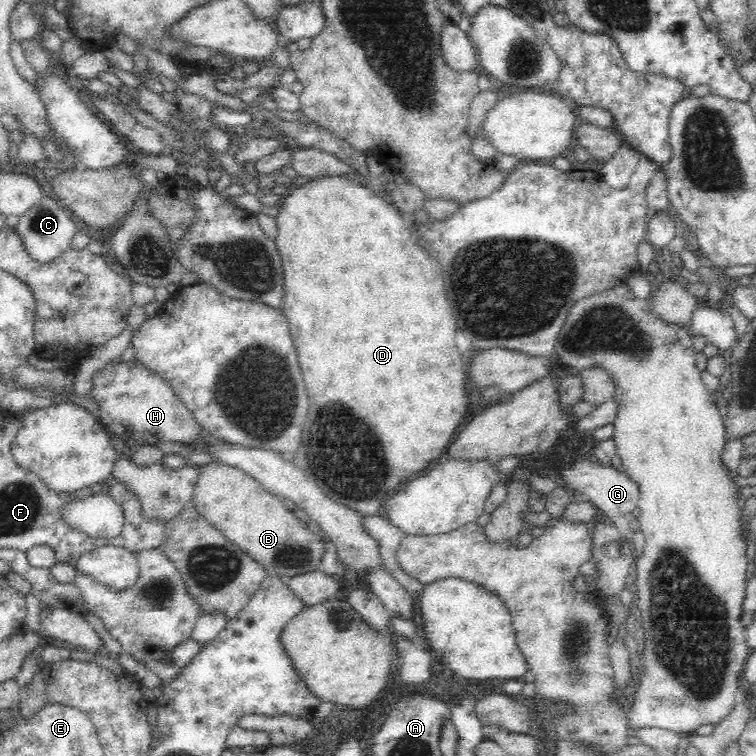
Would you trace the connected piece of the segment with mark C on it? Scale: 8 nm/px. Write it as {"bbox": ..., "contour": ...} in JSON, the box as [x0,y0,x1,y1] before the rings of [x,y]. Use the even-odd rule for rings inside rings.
{"bbox":[16,193,77,263],"contour":[[[46,193],[32,208],[19,217],[16,231],[21,235],[25,248],[34,259],[38,259],[40,263],[46,262],[71,247],[71,241],[77,228],[70,216],[71,213],[64,206],[61,206],[59,199]]]}

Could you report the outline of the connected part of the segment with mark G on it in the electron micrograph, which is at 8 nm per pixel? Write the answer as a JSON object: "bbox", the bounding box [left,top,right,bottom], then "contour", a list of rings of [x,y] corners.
{"bbox":[557,460,640,534],"contour":[[[599,460],[598,462],[574,462],[574,468],[561,470],[557,476],[574,490],[578,498],[589,499],[602,509],[607,518],[606,522],[614,525],[622,534],[624,530],[628,530],[633,520],[632,510],[638,506],[640,493],[638,483],[626,471],[622,472],[611,464],[602,465]]]}

